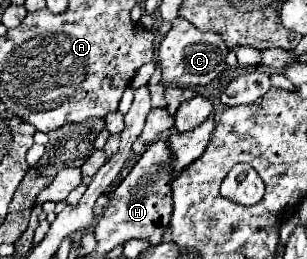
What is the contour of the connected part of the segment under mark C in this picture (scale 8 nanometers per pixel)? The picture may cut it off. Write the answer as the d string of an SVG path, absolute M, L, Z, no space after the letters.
M178 17L172 21L172 29L166 33L158 47L158 55L162 59L162 81L176 87L198 87L208 85L226 69L226 57L230 49L226 47L220 33L214 31L198 31L192 23Z

